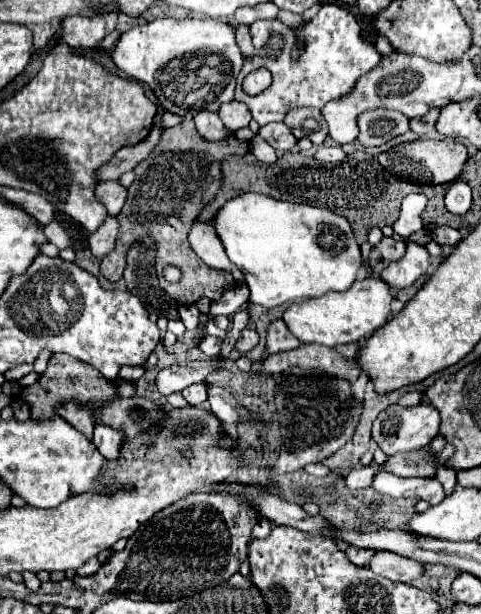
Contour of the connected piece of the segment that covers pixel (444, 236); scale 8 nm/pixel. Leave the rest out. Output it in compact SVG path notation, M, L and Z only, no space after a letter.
M439 227L435 229L433 233L433 239L439 243L439 245L457 245L461 241L461 233L453 227Z

